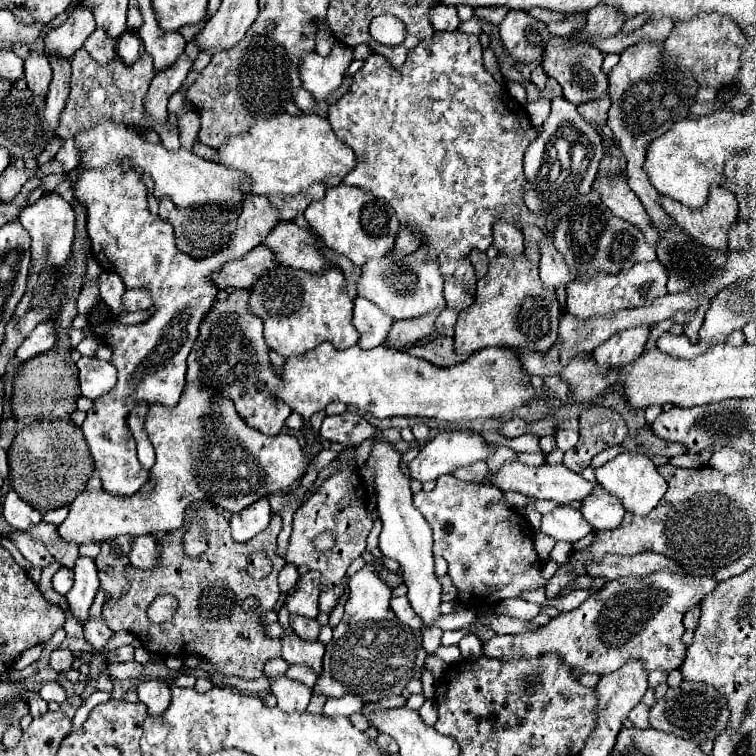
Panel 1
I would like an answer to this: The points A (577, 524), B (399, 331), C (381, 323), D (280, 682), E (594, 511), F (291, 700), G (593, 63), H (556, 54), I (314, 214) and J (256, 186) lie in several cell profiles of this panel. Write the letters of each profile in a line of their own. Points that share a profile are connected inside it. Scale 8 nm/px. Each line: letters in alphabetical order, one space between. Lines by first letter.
A
B
C
D F
E
G H
I
J

